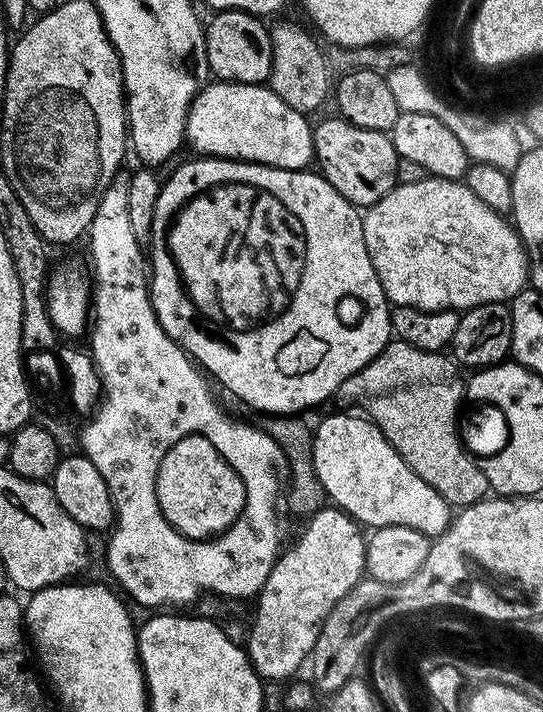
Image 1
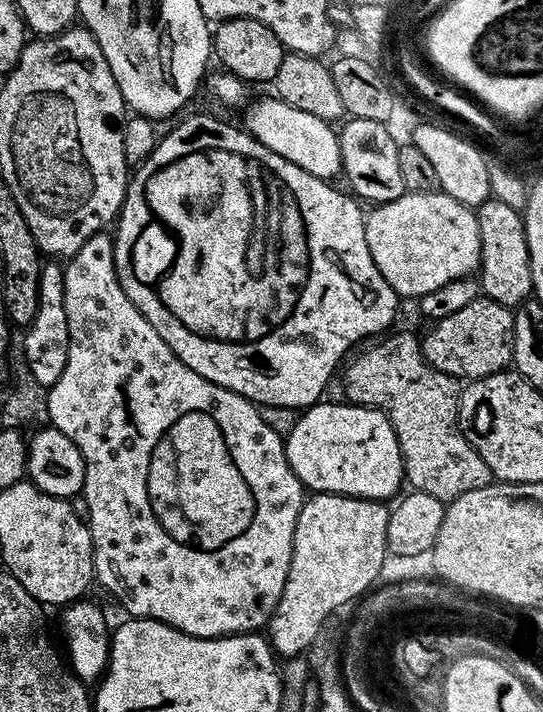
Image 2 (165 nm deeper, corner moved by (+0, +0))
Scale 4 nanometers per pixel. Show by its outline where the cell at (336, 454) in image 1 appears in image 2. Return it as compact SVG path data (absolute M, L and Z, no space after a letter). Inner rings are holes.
M324 403L303 409L284 442L284 453L300 483L316 494L391 501L401 491L400 483L403 485L406 477L400 443L388 419L377 408Z

